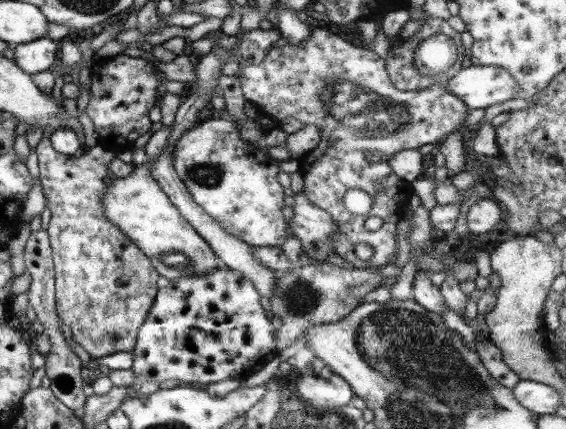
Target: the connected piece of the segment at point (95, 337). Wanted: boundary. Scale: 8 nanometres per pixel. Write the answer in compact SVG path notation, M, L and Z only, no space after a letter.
M42 136L34 148L38 160L38 177L42 194L50 210L49 246L54 267L54 304L61 323L71 330L75 344L79 344L90 359L109 356L114 352L131 352L136 339L138 326L144 321L153 298L157 294L159 275L149 259L133 247L123 233L105 219L102 213L100 194L106 187L101 180L106 174L106 162L115 155L102 146L86 148L76 156L59 154L53 150L47 136Z

